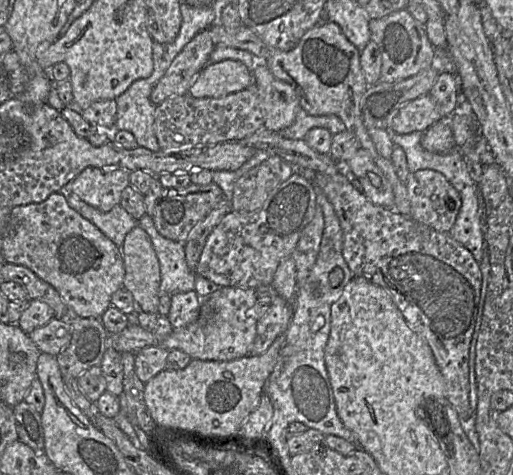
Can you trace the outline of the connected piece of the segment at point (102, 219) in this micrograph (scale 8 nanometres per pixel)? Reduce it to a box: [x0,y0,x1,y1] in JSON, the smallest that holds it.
[66,193,138,249]

